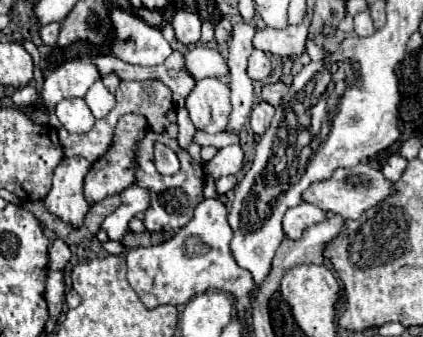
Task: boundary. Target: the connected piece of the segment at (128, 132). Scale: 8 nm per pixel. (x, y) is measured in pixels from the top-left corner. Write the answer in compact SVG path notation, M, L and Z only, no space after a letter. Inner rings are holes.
M125 114L115 128L115 136L113 136L113 146L111 150L101 156L97 162L92 164L91 169L85 176L83 182L83 190L85 190L85 200L89 204L103 200L105 196L113 196L113 194L121 194L125 188L129 188L135 182L135 174L133 174L133 148L135 142L149 130L147 122L143 116L137 114Z

